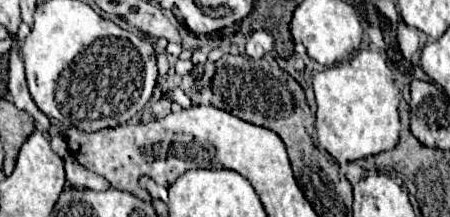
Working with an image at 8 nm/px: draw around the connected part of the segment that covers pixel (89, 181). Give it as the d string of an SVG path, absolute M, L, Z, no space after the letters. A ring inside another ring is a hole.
M65 162L65 172L67 172L67 180L75 186L83 186L83 188L91 188L91 190L107 190L111 186L105 178L85 170L77 162Z

